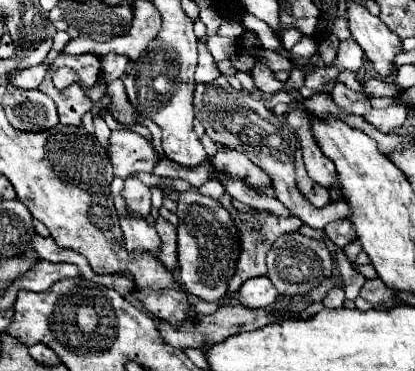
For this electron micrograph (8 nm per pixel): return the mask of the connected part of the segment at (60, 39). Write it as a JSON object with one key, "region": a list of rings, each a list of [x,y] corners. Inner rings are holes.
{"region":[[[58,31],[56,35],[54,35],[54,47],[52,47],[52,51],[48,53],[48,61],[54,61],[54,57],[64,49],[68,41],[70,41],[70,35],[64,31]]]}

